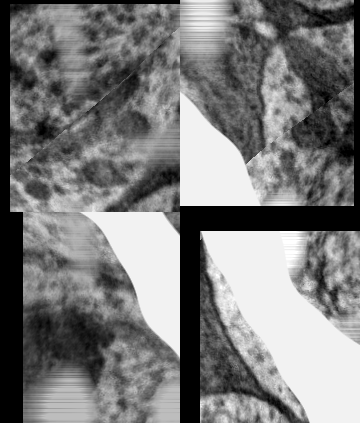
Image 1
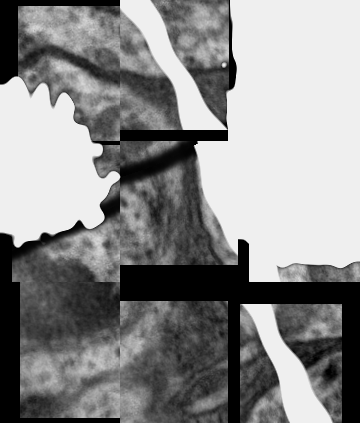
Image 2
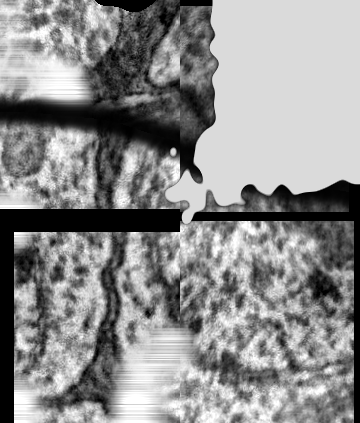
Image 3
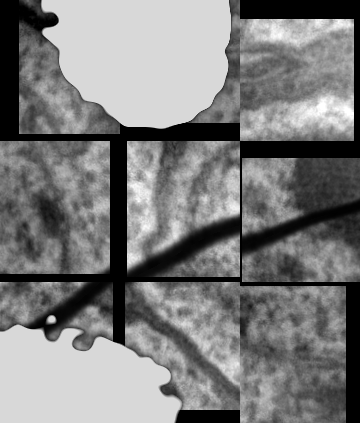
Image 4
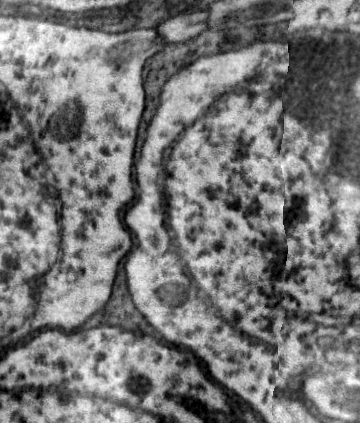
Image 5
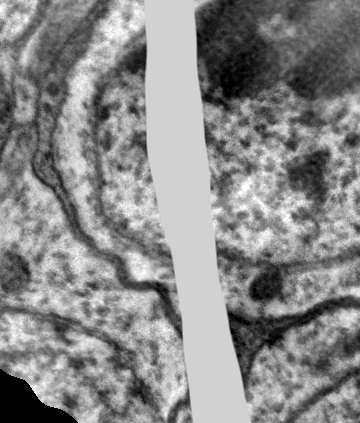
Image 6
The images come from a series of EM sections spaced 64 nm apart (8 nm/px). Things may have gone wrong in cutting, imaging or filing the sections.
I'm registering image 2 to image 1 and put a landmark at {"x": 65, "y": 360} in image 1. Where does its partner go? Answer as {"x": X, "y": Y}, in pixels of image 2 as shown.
{"x": 73, "y": 293}

